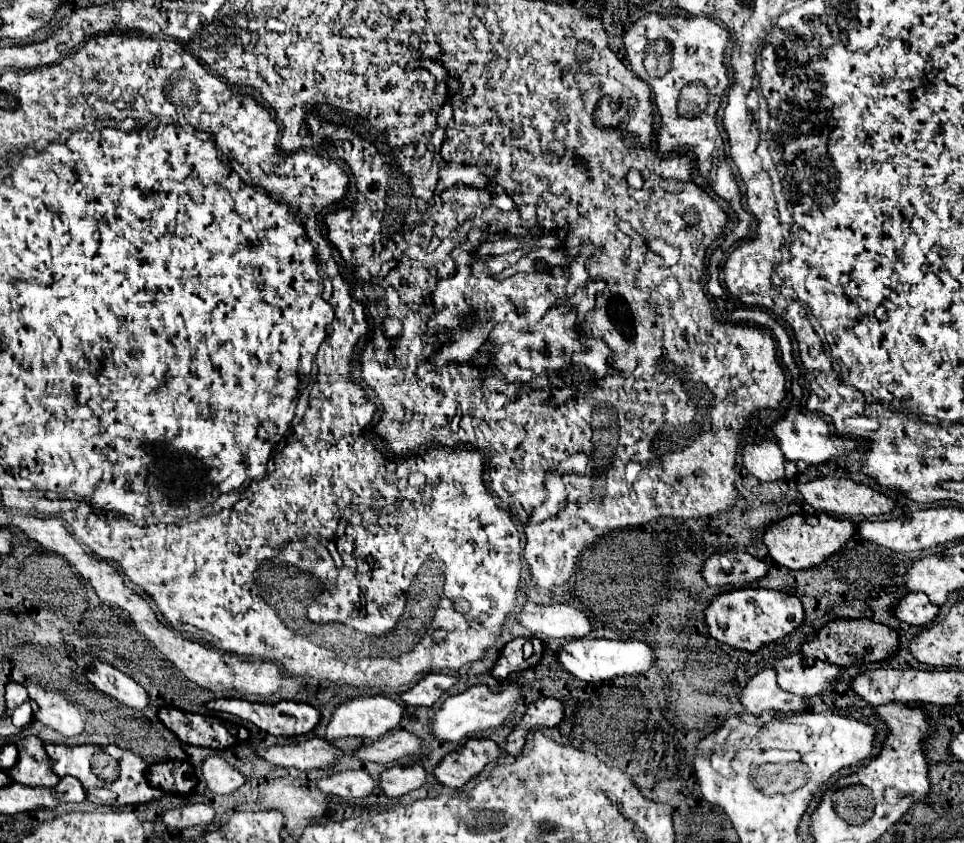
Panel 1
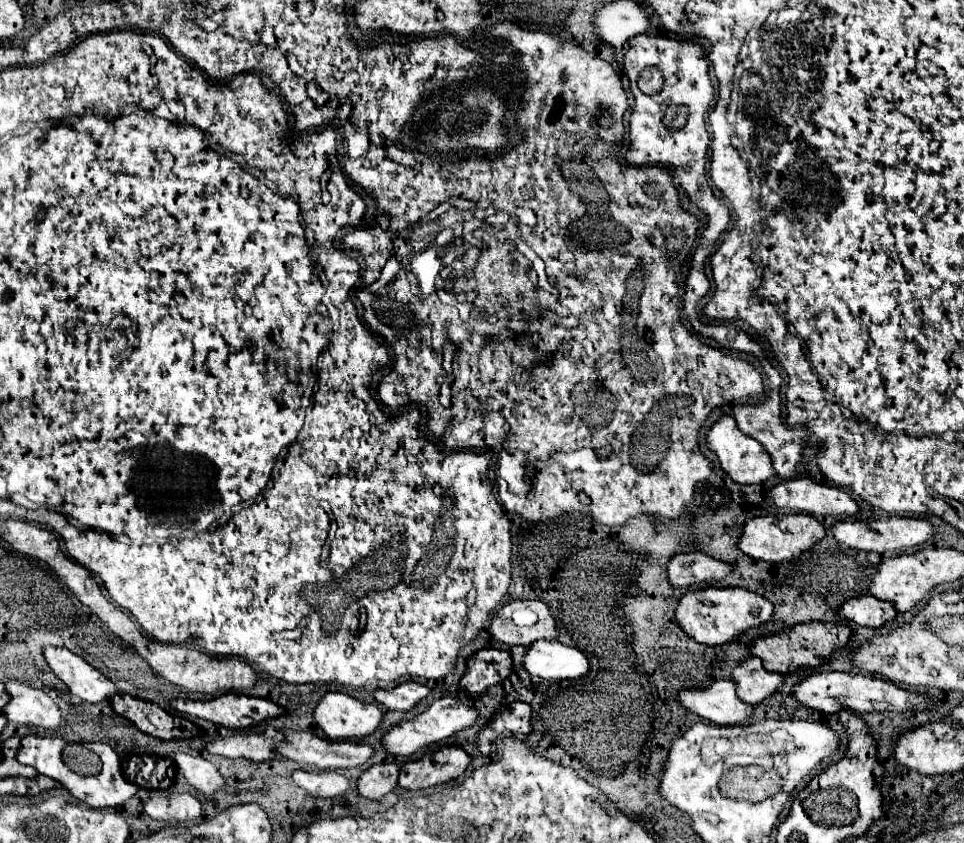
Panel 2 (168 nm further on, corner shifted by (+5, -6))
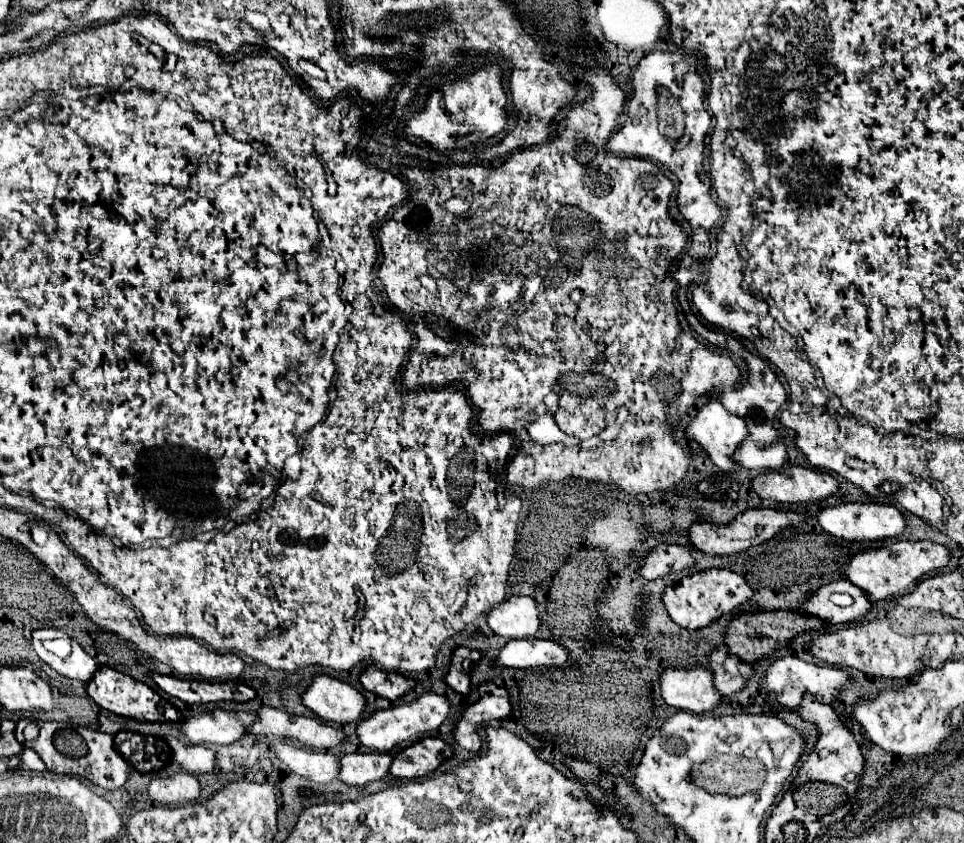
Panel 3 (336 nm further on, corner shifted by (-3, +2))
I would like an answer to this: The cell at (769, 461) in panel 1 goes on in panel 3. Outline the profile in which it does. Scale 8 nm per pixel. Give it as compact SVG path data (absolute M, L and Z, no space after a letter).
M713 400L699 408L697 416L685 430L689 440L695 440L721 470L737 470L739 466L729 458L737 444L749 434L745 420L727 412L721 402Z

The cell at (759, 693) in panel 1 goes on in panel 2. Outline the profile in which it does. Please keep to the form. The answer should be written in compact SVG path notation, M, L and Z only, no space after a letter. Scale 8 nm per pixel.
M717 680L705 690L685 690L677 700L683 708L713 724L745 724L755 710L755 706L739 700L733 680Z

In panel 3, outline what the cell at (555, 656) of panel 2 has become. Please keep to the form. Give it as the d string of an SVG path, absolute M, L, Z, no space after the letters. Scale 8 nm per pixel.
M509 640L499 656L495 666L499 668L535 668L535 666L561 666L567 660L569 652L555 640Z

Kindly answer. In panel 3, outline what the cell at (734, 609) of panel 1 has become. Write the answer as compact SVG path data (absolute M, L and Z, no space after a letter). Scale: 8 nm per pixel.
M703 570L703 572L693 572L691 576L681 578L677 586L667 586L663 590L663 604L673 622L687 630L699 630L709 626L713 620L717 620L721 614L727 614L735 610L741 602L749 600L753 596L751 588L747 588L747 582L743 576L731 572L731 570Z

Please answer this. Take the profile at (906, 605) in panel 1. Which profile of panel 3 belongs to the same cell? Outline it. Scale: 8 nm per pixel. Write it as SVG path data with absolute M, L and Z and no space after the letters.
M837 580L831 584L825 584L807 600L799 612L811 614L827 624L841 624L851 622L861 616L865 616L871 610L871 602L857 586L853 586L847 580Z

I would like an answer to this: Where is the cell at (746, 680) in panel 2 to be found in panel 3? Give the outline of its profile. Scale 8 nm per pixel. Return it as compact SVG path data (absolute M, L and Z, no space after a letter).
M723 646L711 650L709 670L713 674L713 684L717 692L723 696L739 692L751 674L751 666L737 660L733 654L723 654Z

